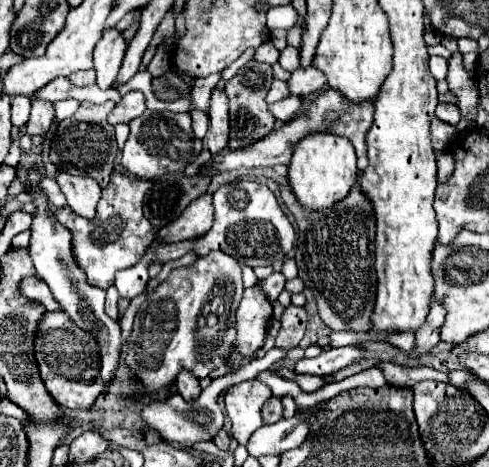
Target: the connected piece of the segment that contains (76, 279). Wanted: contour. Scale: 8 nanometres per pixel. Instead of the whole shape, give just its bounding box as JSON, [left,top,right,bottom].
[29,172,121,384]

